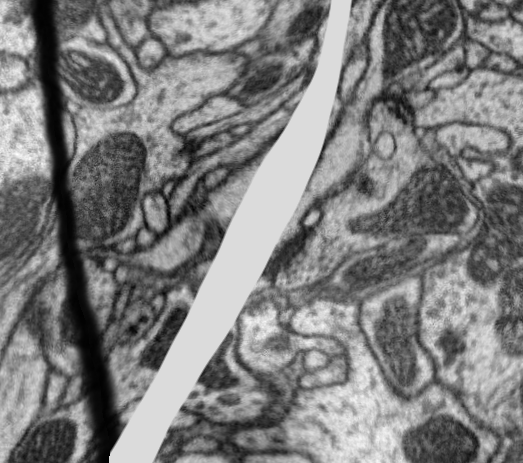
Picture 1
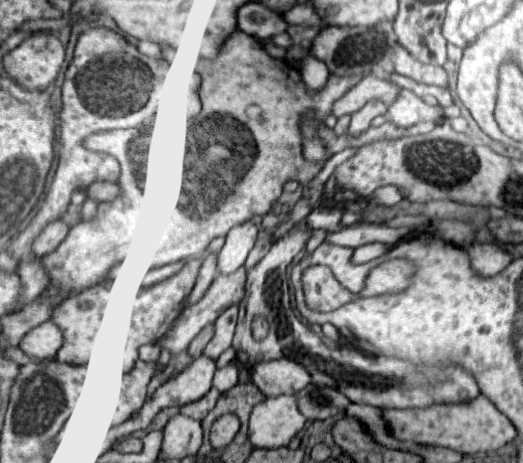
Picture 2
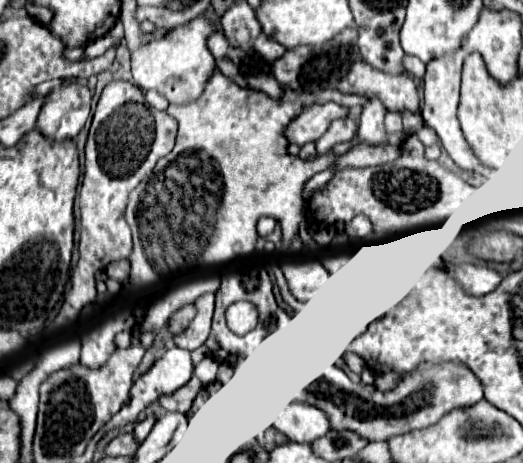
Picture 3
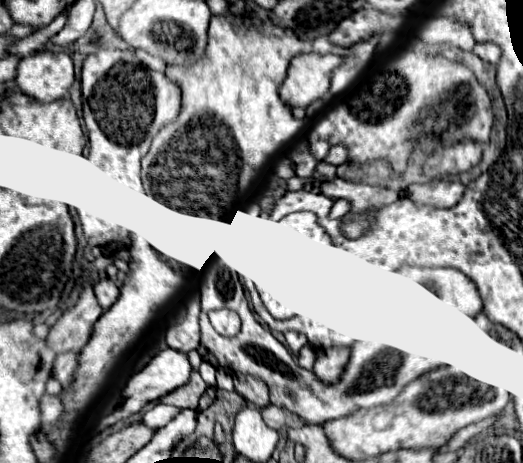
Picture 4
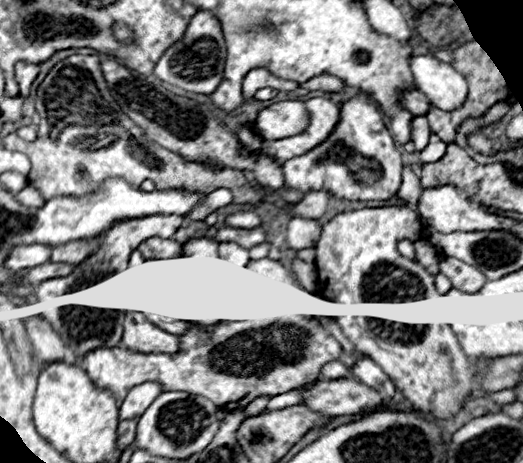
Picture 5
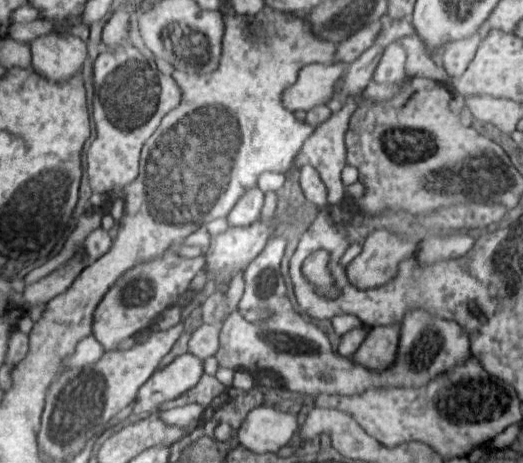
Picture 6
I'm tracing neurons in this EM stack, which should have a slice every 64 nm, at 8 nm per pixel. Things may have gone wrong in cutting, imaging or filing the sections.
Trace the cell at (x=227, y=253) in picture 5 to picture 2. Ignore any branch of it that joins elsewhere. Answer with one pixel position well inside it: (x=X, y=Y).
(x=241, y=241)

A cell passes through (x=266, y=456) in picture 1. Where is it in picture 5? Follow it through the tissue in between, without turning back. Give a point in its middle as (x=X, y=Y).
(x=385, y=16)

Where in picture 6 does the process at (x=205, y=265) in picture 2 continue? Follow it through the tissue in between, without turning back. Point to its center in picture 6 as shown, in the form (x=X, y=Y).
(x=200, y=238)

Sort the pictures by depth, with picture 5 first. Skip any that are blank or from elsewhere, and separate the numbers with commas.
5, 1, 6, 4, 3, 2

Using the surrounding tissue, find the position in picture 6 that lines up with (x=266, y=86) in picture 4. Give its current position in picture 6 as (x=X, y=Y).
(x=274, y=89)

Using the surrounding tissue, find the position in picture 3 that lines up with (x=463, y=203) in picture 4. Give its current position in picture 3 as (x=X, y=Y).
(x=492, y=294)

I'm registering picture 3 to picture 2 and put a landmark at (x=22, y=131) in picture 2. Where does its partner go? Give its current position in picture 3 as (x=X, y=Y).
(x=42, y=209)

